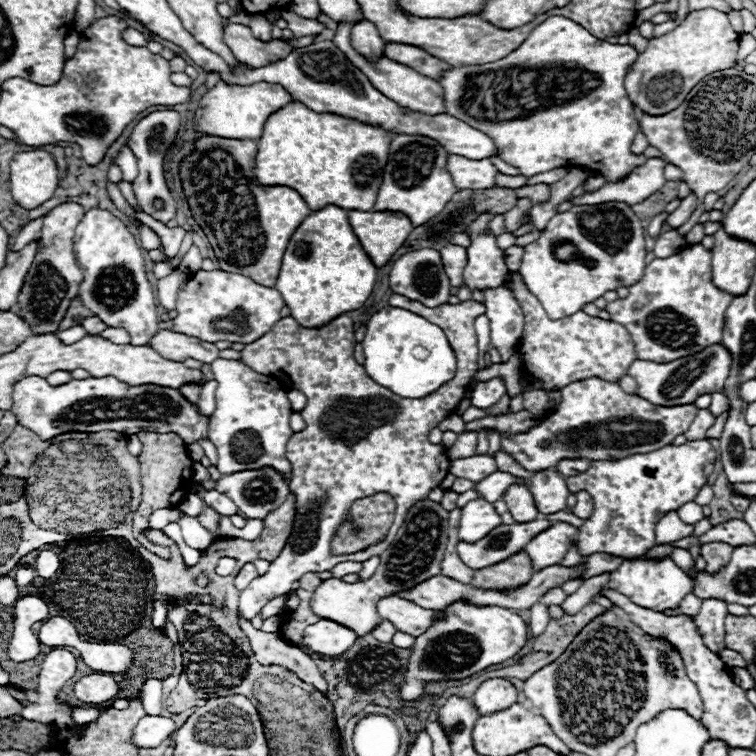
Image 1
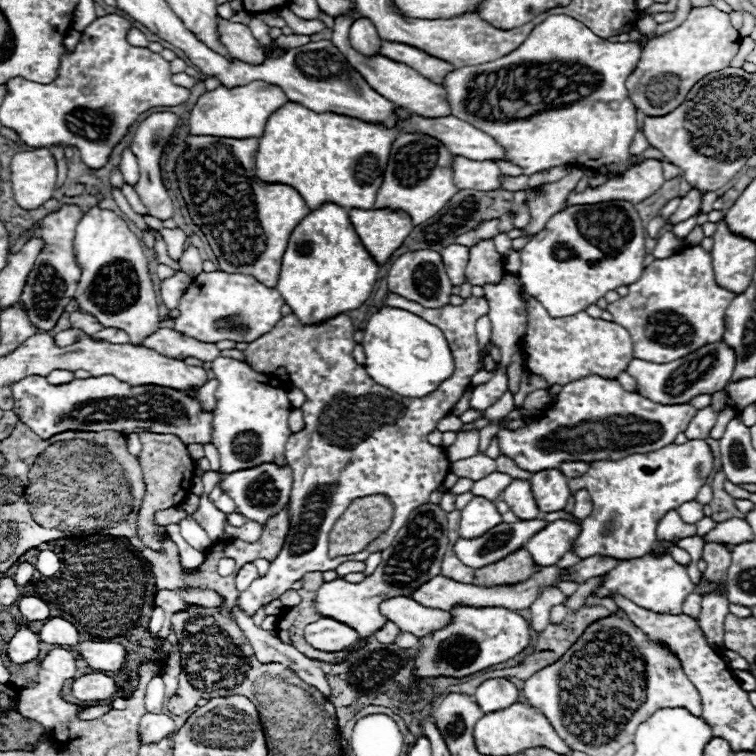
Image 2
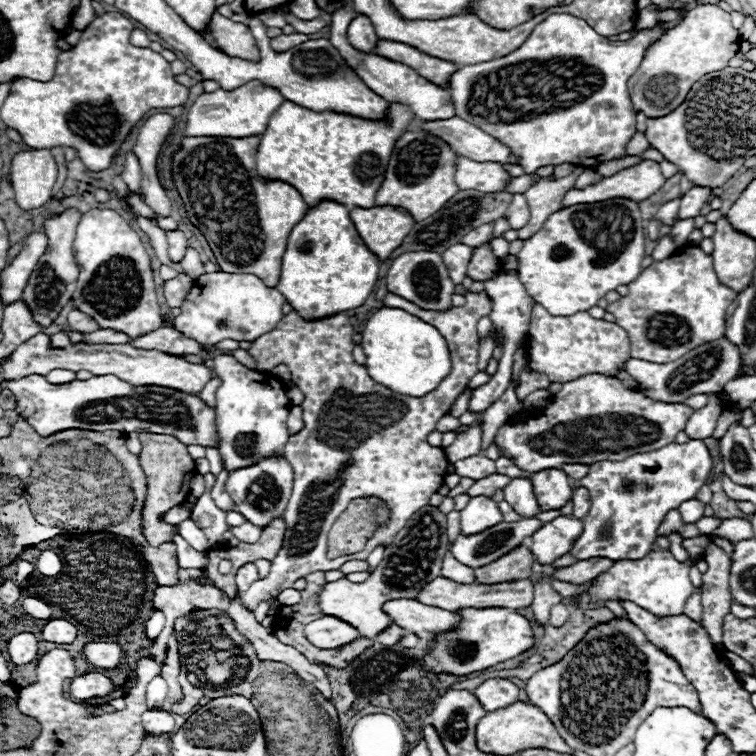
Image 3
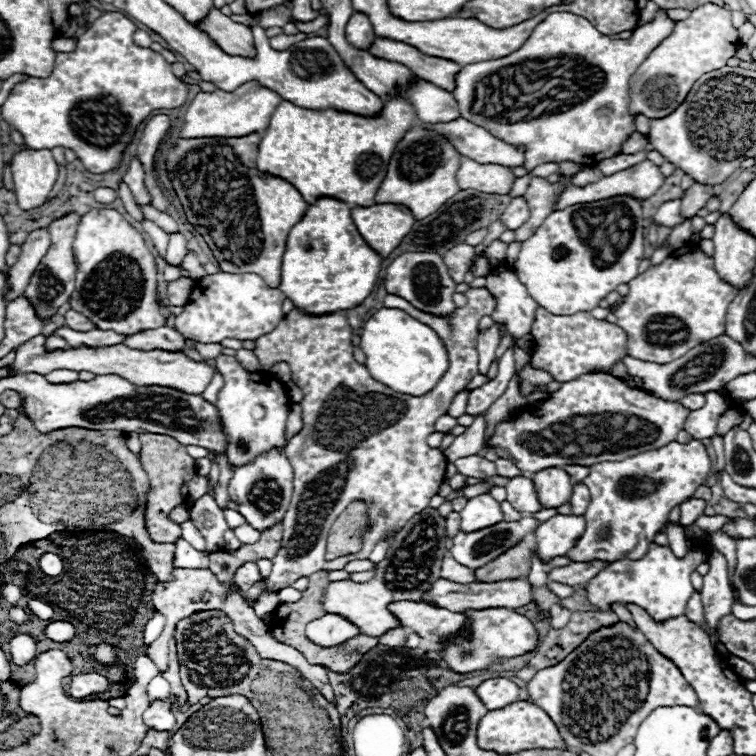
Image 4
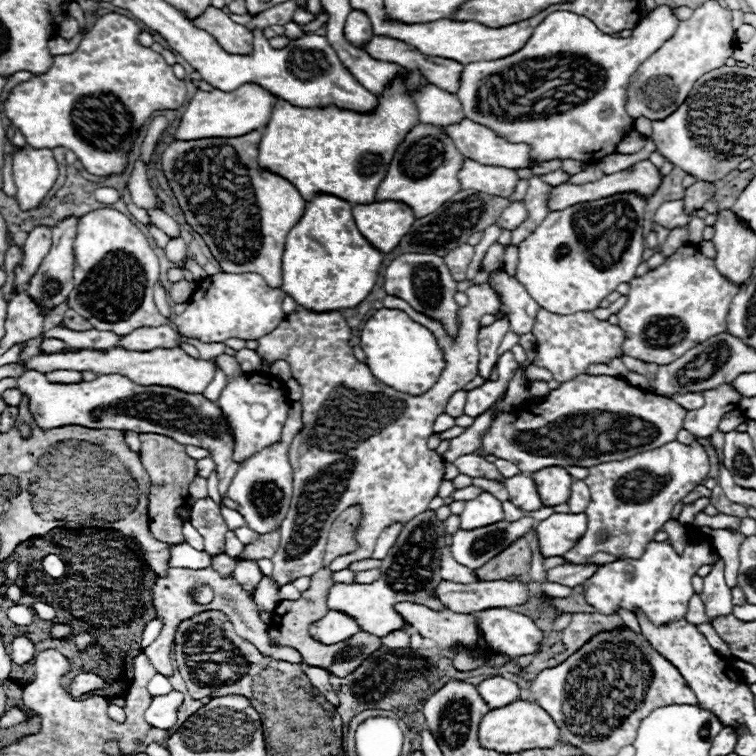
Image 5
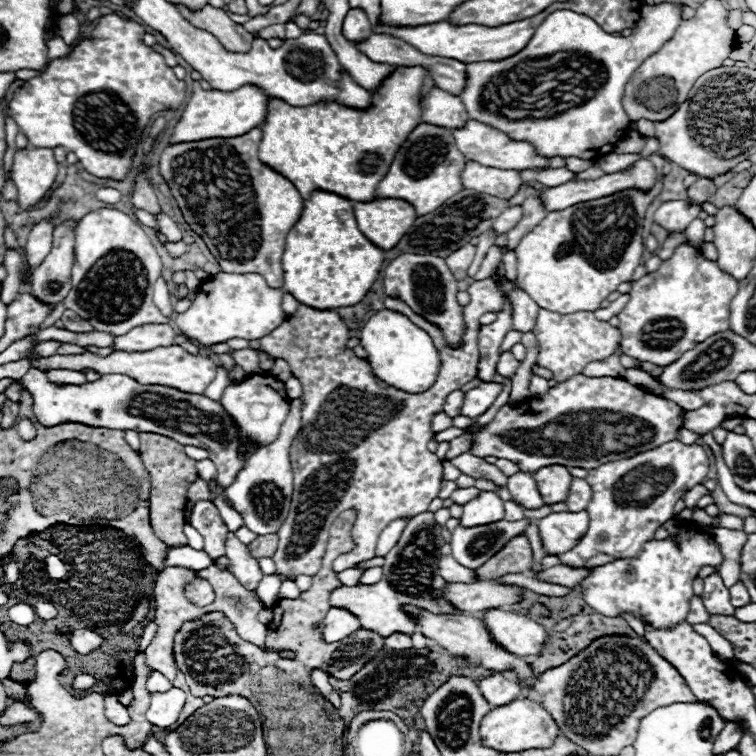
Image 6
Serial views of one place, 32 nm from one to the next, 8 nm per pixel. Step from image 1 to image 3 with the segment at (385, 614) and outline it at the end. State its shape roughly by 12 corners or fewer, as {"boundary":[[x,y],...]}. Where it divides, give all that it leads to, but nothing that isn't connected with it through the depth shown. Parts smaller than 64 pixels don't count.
{"boundary":[[396,598],[382,610],[406,632],[434,638],[454,612]]}

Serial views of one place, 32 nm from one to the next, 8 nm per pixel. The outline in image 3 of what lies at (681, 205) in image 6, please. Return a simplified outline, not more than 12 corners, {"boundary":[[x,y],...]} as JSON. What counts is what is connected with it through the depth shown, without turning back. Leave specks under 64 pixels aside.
{"boundary":[[680,198],[666,202],[656,218],[664,224],[676,224]]}

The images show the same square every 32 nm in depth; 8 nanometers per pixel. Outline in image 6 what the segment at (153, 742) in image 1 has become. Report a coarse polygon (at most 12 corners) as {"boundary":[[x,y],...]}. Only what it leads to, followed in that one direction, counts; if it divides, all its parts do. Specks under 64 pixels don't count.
{"boundary":[[180,688],[150,694],[146,720],[170,728],[186,702]]}

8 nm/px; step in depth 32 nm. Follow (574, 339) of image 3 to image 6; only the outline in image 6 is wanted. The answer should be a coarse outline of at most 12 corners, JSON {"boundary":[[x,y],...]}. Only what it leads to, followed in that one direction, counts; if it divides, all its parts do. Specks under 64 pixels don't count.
{"boundary":[[540,310],[536,364],[556,382],[606,360],[622,332],[592,312]]}

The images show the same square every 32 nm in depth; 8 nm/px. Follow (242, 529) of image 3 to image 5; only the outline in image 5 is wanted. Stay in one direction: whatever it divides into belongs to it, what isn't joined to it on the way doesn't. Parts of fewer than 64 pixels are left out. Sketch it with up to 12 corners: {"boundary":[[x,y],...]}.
{"boundary":[[248,526],[236,528],[236,536],[242,544],[258,540],[258,532]]}

